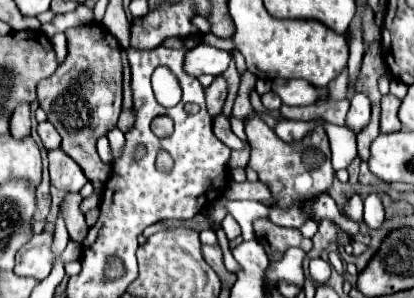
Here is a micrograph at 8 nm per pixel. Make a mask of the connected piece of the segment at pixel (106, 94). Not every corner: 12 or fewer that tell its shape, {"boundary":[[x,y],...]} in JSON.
{"boundary":[[66,29],[68,55],[38,103],[88,179],[122,111],[120,43]]}

